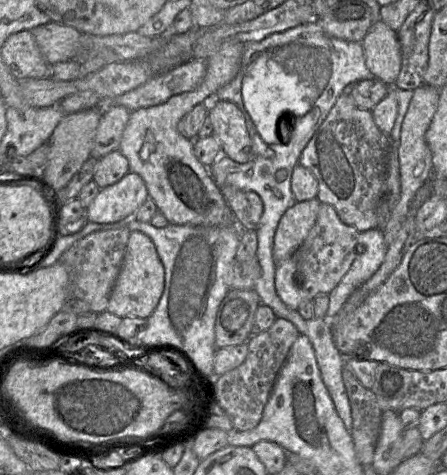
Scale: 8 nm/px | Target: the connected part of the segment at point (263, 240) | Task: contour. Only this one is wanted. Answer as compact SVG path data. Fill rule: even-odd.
M317 21L300 24L273 33L259 41L244 44L239 73L216 92L214 100L232 102L241 110L255 156L247 163L238 163L222 153L208 170L219 188L229 185L243 191L254 191L261 198L263 213L255 229L260 276L254 290L259 295L261 303L269 306L276 317L292 322L300 334L309 338L322 381L338 416L351 434L351 407L342 379L345 357L333 342L330 321L349 296L370 279L384 261L388 247L384 242L383 231L375 228L359 234L357 256L353 264L340 283L328 294L329 307L325 319L306 320L298 310L289 308L280 299L275 287L276 265L273 244L279 220L285 211L296 203L291 190L291 178L294 167L299 164L302 151L344 90L374 75L366 66L361 42L348 42L331 37L324 32ZM279 170L287 171L283 181L277 180Z

